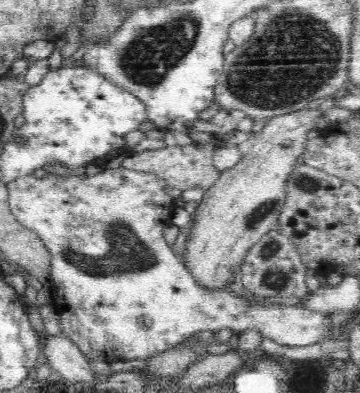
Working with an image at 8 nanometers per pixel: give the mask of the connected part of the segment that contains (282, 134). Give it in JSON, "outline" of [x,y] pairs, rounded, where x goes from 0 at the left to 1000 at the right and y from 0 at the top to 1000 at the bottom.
{"outline":[[[853,275],[744,303],[722,336],[700,338],[697,349],[661,366],[672,392],[669,407],[653,422],[617,433],[608,458],[569,483],[561,506],[550,514],[547,539],[533,550],[531,595],[508,636],[517,687],[536,705],[539,720],[564,733],[564,740],[592,743],[625,735],[625,728],[647,712],[647,697],[658,692],[658,682],[678,669],[692,636],[772,573],[778,542],[797,519],[794,455],[847,387],[858,356],[850,349],[853,336],[883,328],[881,316],[894,295],[897,285],[883,277]]]}

